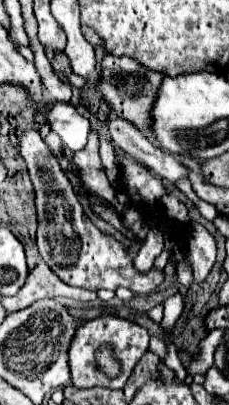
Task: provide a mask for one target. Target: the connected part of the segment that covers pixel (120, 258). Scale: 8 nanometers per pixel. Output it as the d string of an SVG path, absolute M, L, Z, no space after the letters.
M24 131L20 139L20 155L24 157L28 165L30 179L34 183L36 193L36 215L38 215L38 227L42 227L36 233L36 245L42 255L42 259L50 265L50 269L68 285L82 287L82 289L112 289L128 287L140 295L152 293L162 281L164 281L164 269L152 267L146 273L140 273L134 267L134 257L128 253L126 245L114 239L112 235L102 233L90 217L84 213L84 207L80 203L80 195L76 187L66 177L64 169L60 167L56 155L50 151L50 147L44 143L38 131Z

